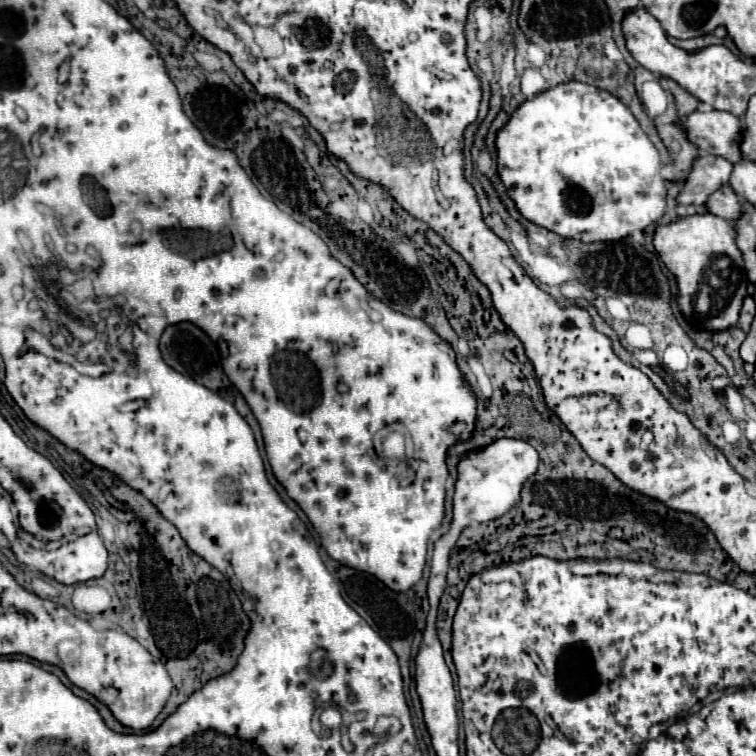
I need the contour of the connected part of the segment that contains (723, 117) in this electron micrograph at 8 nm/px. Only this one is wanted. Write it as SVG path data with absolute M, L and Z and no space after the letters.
M694 111L686 121L688 139L712 155L720 155L732 163L742 161L740 143L744 137L744 125L738 117L726 111Z

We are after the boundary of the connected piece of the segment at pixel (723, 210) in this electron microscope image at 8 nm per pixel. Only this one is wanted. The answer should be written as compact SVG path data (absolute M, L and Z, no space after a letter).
M724 185L716 193L712 193L708 203L706 203L706 207L708 207L708 211L712 215L718 215L718 217L722 217L726 221L732 221L732 223L738 221L740 213L742 213L742 201L730 189L730 185Z

